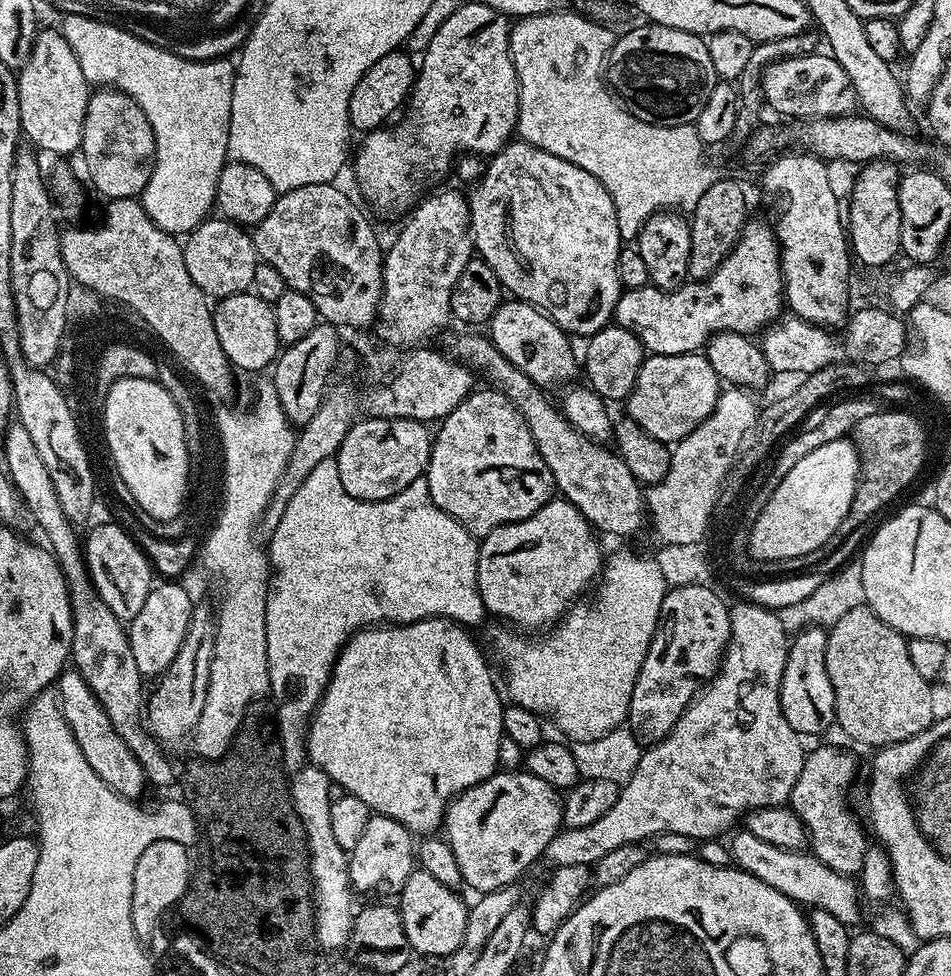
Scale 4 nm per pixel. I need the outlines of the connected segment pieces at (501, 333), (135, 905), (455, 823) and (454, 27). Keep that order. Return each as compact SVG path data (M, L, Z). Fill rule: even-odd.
M508 298L505 299L504 303L500 305L500 309L496 311L491 318L490 321L490 329L492 328L492 332L490 331L490 339L492 341L493 346L498 349L498 351L503 354L510 363L512 363L514 366L518 366L518 370L522 370L522 374L526 374L531 378L531 380L534 381L535 384L541 385L541 386L549 386L548 384L564 384L567 385L569 382L567 380L572 380L576 376L578 376L578 356L576 353L576 356L574 353L572 353L572 344L573 341L570 339L569 333L565 332L563 328L560 328L557 326L552 319L548 317L548 315L545 312L541 312L539 308L535 308L532 304L528 304L524 300L518 300L515 298Z
M154 838L150 846L142 850L142 854L138 856L138 862L135 863L134 885L131 890L131 922L136 936L143 944L150 943L166 910L170 907L173 909L188 888L192 861L190 862L183 844L185 843L180 840ZM164 855L166 855L166 863Z
M497 770L490 778L464 789L449 802L444 811L442 832L454 850L454 858L458 858L458 870L462 870L464 884L472 887L473 893L483 894L517 883L521 879L519 876L536 859L539 861L543 857L546 846L550 846L561 828L562 796L550 786L550 782L542 782L542 778L534 778L534 774L523 770Z
M482 2L461 3L446 16L438 32L430 38L429 48L422 53L424 61L419 61L416 83L406 104L408 117L401 124L393 123L367 133L361 139L364 141L360 149L357 152L355 149L356 184L378 211L407 213L425 195L428 180L440 180L447 172L451 173L458 156L472 153L491 158L513 139L520 109L520 87L508 45L509 31L509 17Z

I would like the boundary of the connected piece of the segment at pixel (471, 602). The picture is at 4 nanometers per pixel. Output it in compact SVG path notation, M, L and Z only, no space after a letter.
M335 459L326 462L318 462L318 466L314 466L314 470L310 470L309 476L302 482L302 486L298 486L298 491L294 493L294 498L290 498L290 506L286 506L286 514L282 514L282 522L278 522L278 530L274 530L274 534L270 537L266 544L268 553L268 562L270 565L270 579L268 581L268 597L266 598L266 658L268 659L268 687L271 695L276 695L281 700L280 716L278 712L278 739L280 742L280 751L284 753L284 771L288 774L301 772L306 766L306 733L308 731L308 719L315 712L317 704L324 696L324 691L328 685L328 679L332 677L332 667L336 664L336 660L340 657L340 650L344 644L355 632L369 626L387 626L390 624L413 624L419 620L429 620L435 616L440 616L444 620L455 620L461 626L473 626L472 624L480 624L486 619L484 611L484 603L482 602L482 594L478 590L478 554L480 553L480 545L477 537L468 533L460 523L454 518L450 518L450 514L446 514L438 506L434 506L434 502L430 498L430 490L428 489L427 479L421 478L410 482L410 486L406 486L406 490L402 490L398 494L394 494L385 500L359 500L350 494L346 494L346 490L342 486L342 478L338 478L338 466Z

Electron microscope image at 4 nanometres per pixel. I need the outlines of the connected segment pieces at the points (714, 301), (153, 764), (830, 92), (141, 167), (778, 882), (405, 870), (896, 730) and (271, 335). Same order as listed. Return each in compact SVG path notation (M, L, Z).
M755 218L749 219L745 223L744 230L741 232L736 245L730 250L730 254L723 262L716 267L713 272L708 275L705 280L692 280L685 282L680 288L676 288L670 292L664 292L660 288L649 286L647 288L625 288L618 298L618 306L614 317L615 327L630 330L630 334L634 334L634 338L638 338L638 342L642 342L645 353L653 356L677 356L678 354L686 354L687 352L700 352L708 343L708 339L718 332L743 332L745 334L756 334L768 327L769 324L780 319L786 308L786 297L784 295L784 275L780 273L780 244L776 241L776 234L771 223L763 224Z
M18 422L9 423L2 445L5 464L3 467L8 473L8 479L12 481L14 491L20 495L26 508L32 511L37 526L44 531L44 536L48 539L47 547L58 562L64 581L68 584L68 597L72 600L71 663L75 671L80 672L82 678L86 678L86 684L90 686L90 690L94 690L106 714L110 714L114 730L118 730L122 742L126 742L134 758L138 758L142 770L148 776L149 785L157 784L158 787L164 788L172 780L172 764L164 757L165 749L160 741L152 737L142 719L146 708L145 681L138 670L138 662L134 662L134 650L130 650L125 625L96 594L96 587L92 584L88 566L84 562L81 537L76 537L77 529L66 518L66 514L62 514L62 502L58 502L54 482L50 479L30 434Z
M831 54L820 55L790 56L770 65L760 77L763 103L784 116L797 116L800 122L853 115L858 103L850 77Z
M111 86L101 87L93 91L88 98L86 118L82 130L80 152L84 156L84 164L92 175L92 184L108 200L130 200L143 193L146 182L152 173L156 158L156 139L154 130L146 118L144 111L125 92L117 92Z
M747 830L733 831L731 836L730 851L735 867L741 868L746 874L754 874L754 878L766 882L766 886L774 886L778 894L786 894L786 898L805 909L826 910L826 914L834 914L838 922L849 926L859 922L862 897L853 877L838 874L838 870L830 870L830 866L823 864L811 851L782 850L778 846L770 846L770 842L762 842L762 838L757 838Z
M373 814L370 822L366 822L366 831L362 834L362 839L358 841L358 846L354 846L348 858L348 880L353 889L360 892L392 892L403 888L406 878L414 870L414 836L408 829L404 828L394 818L386 818Z
M861 606L842 614L838 622L831 625L826 646L826 674L830 674L830 686L834 686L836 703L835 723L852 740L869 744L872 750L879 750L888 744L897 744L906 738L914 738L934 722L932 716L933 685L910 662L908 640L894 630L882 618L872 613L871 608Z
M249 290L233 296L219 297L215 301L212 317L218 342L233 369L240 371L241 368L244 372L260 372L263 368L268 370L275 365L276 358L282 351L282 345L278 338L278 322L273 305L267 304Z

